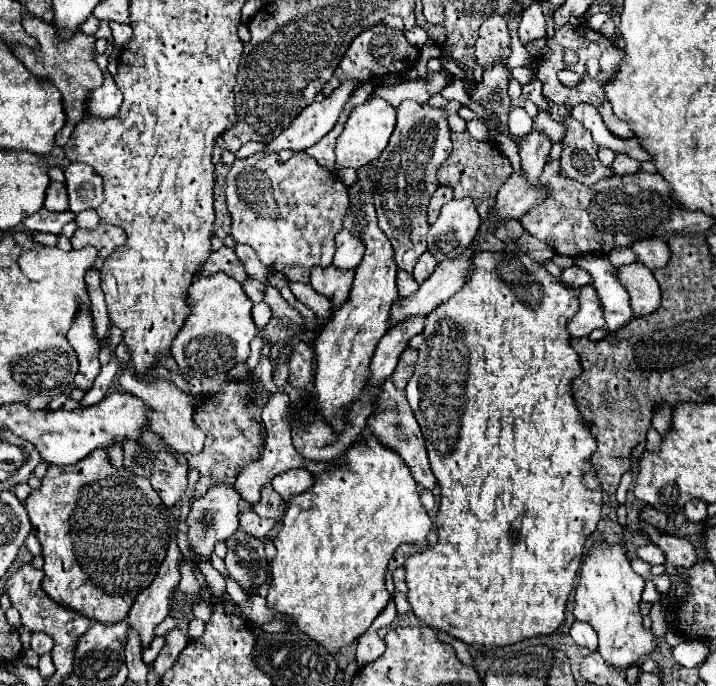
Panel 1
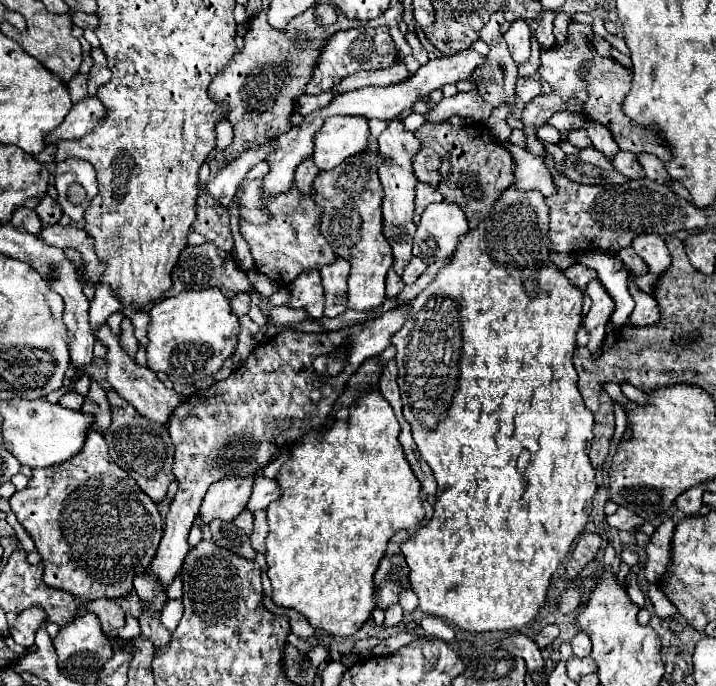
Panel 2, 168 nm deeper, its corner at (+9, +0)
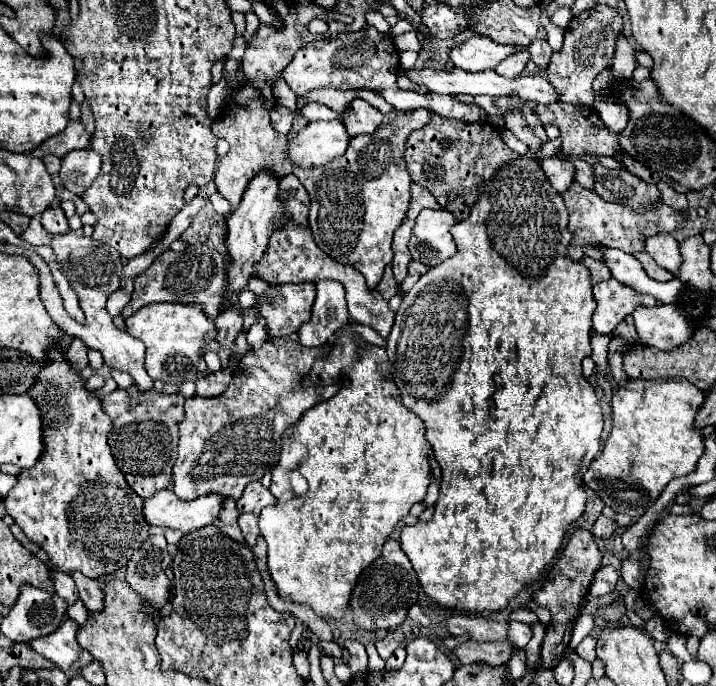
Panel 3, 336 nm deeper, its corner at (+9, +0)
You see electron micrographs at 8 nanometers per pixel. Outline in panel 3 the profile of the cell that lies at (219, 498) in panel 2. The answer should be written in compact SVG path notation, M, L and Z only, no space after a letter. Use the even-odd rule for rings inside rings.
M160 490L144 500L142 512L150 526L192 532L214 522L222 508L222 500L224 498L218 494L208 494L182 502L172 490Z

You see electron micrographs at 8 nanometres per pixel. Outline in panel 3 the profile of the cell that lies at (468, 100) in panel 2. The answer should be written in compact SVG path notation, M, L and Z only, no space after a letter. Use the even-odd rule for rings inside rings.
M418 108L412 112L400 112L396 120L390 120L388 124L380 126L372 134L360 134L350 140L350 148L334 160L332 164L326 164L326 168L310 168L302 170L294 166L294 174L304 184L304 188L310 194L310 230L314 234L314 240L318 248L322 248L328 256L338 260L340 264L354 266L362 276L366 278L366 284L370 290L376 288L376 284L382 280L384 268L392 262L392 234L406 218L408 206L410 206L410 174L404 166L404 142L412 130L420 130L430 122L432 112L426 108Z

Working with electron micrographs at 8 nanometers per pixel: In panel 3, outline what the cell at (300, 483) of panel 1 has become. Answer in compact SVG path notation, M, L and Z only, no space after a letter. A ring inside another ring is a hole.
M250 482L248 488L244 490L242 498L238 500L238 512L240 514L252 512L258 516L260 510L270 504L276 504L276 498L270 494L270 490L264 488L260 482Z

